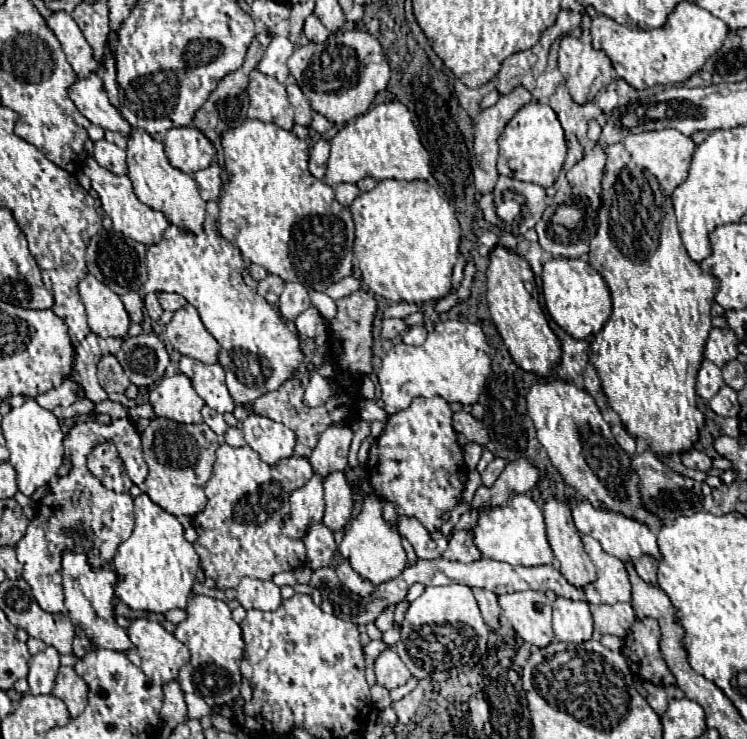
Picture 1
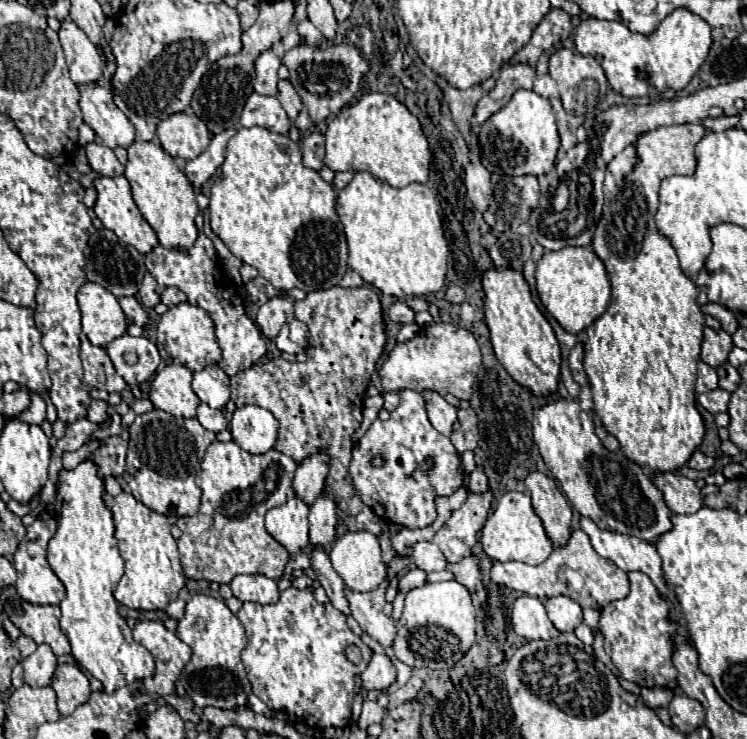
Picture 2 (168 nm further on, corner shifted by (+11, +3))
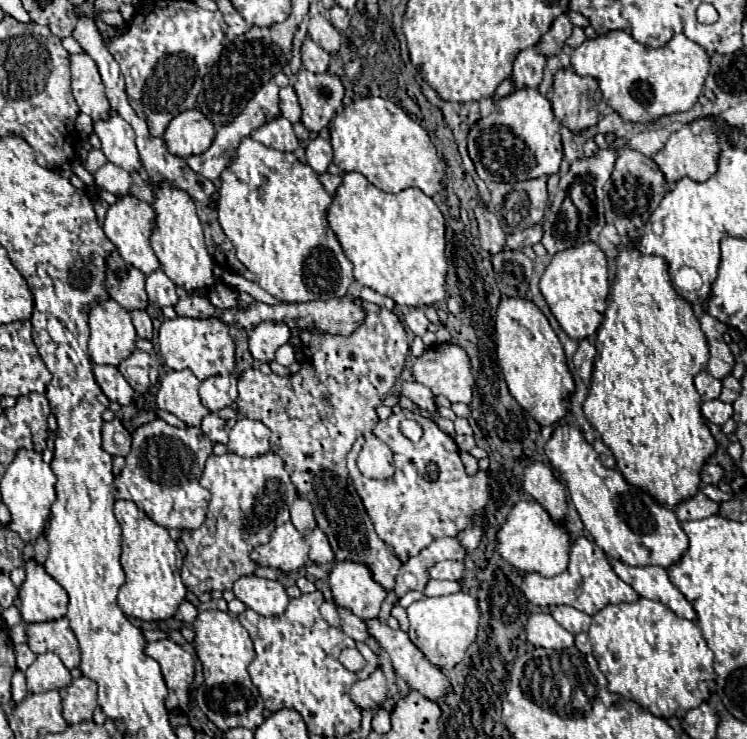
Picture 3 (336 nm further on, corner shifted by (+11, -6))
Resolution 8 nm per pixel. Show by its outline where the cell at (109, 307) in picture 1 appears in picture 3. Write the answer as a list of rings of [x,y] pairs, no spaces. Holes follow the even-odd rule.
[[[112,298],[90,310],[90,358],[96,364],[118,366],[134,352],[136,330],[130,314]]]

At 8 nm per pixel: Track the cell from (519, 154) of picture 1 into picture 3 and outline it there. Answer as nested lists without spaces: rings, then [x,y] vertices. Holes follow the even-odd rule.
[[[532,88],[514,90],[506,98],[500,98],[494,112],[472,126],[470,138],[476,140],[480,162],[494,176],[494,182],[518,182],[550,176],[558,172],[562,162],[560,124],[554,122],[550,102]]]

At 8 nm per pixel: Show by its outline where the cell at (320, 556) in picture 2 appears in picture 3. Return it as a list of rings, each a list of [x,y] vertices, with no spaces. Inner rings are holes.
[[[336,604],[336,610],[338,610],[338,616],[340,616],[340,628],[342,628],[342,632],[348,634],[348,636],[354,638],[354,640],[364,642],[364,640],[368,638],[368,632],[366,632],[366,628],[364,628],[364,622],[362,622],[358,616],[354,616],[354,614],[352,614],[348,608],[344,608],[344,606],[338,606],[338,604]]]

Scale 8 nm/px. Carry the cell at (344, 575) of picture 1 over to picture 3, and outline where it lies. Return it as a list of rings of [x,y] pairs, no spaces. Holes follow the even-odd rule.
[[[368,618],[368,620],[364,620],[364,624],[366,624],[366,628],[368,628],[368,634],[370,634],[370,636],[380,644],[380,648],[384,648],[386,654],[390,656],[396,674],[398,674],[400,678],[404,678],[412,690],[418,690],[418,692],[420,692],[422,696],[426,696],[428,700],[436,700],[436,698],[440,698],[440,696],[444,694],[444,690],[446,690],[446,686],[448,686],[446,676],[444,676],[438,668],[432,668],[432,664],[428,664],[428,660],[424,660],[424,654],[410,642],[410,638],[408,638],[406,632],[402,632],[402,630],[392,630],[386,622],[382,622],[382,620],[378,620],[378,618]]]

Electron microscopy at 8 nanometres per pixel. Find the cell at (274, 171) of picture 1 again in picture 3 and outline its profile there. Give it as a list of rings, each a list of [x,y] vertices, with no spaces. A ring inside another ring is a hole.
[[[244,138],[236,148],[228,168],[222,172],[220,182],[220,226],[228,240],[234,244],[238,260],[258,278],[260,288],[264,288],[280,302],[294,304],[342,298],[346,294],[348,286],[354,282],[352,264],[326,220],[332,196],[324,190],[318,174],[312,172],[308,164],[302,164],[292,152],[272,150],[252,138]]]

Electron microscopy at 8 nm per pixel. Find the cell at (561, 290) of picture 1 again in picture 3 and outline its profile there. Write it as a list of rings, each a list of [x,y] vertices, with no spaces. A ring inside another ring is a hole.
[[[594,242],[556,252],[540,278],[540,292],[548,302],[554,318],[572,340],[580,342],[594,336],[596,330],[602,326],[606,298],[610,292],[608,262],[604,252]]]

